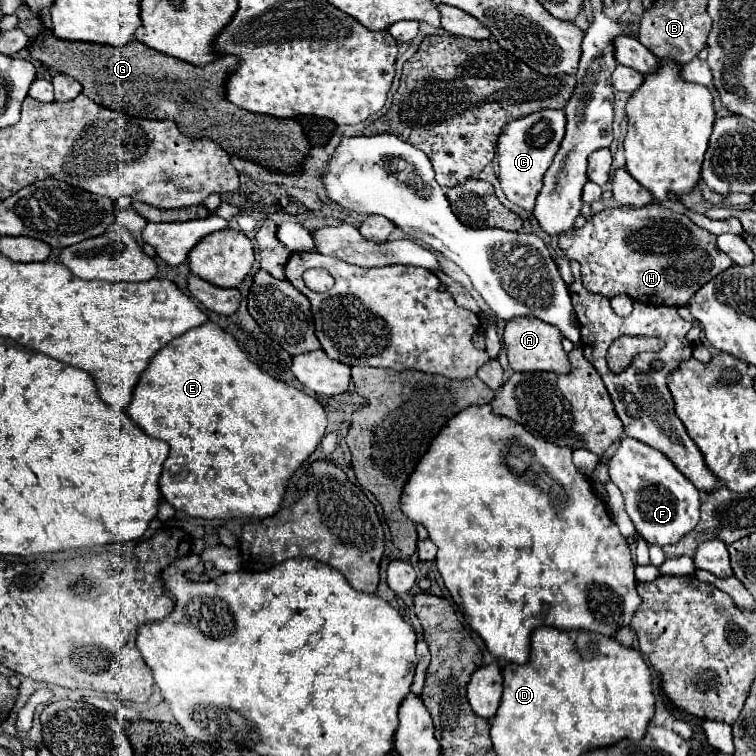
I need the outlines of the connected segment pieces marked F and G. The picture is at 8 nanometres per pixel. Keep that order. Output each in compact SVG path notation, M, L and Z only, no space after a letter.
M626 436L608 466L612 482L620 488L626 500L626 512L646 542L668 546L680 542L690 530L694 530L700 520L700 492L670 460L664 458L662 452Z
M52 32L34 40L28 50L34 60L40 60L44 66L78 80L84 94L96 104L138 118L172 120L178 124L182 134L190 138L210 138L230 156L252 160L282 174L296 174L310 154L310 142L296 120L250 114L226 100L222 94L224 80L238 62L236 58L222 56L208 66L194 66L152 50L138 40L132 40L124 48L114 48L86 42L72 44L58 40Z

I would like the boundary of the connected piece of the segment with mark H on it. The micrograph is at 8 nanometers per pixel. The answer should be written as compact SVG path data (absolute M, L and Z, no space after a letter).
M662 204L644 208L606 208L582 226L560 236L560 248L568 260L580 262L582 284L594 294L614 298L626 294L632 300L656 306L688 306L700 286L732 266L732 260L718 250L714 238L694 236L688 246L678 244L674 218L682 218Z

